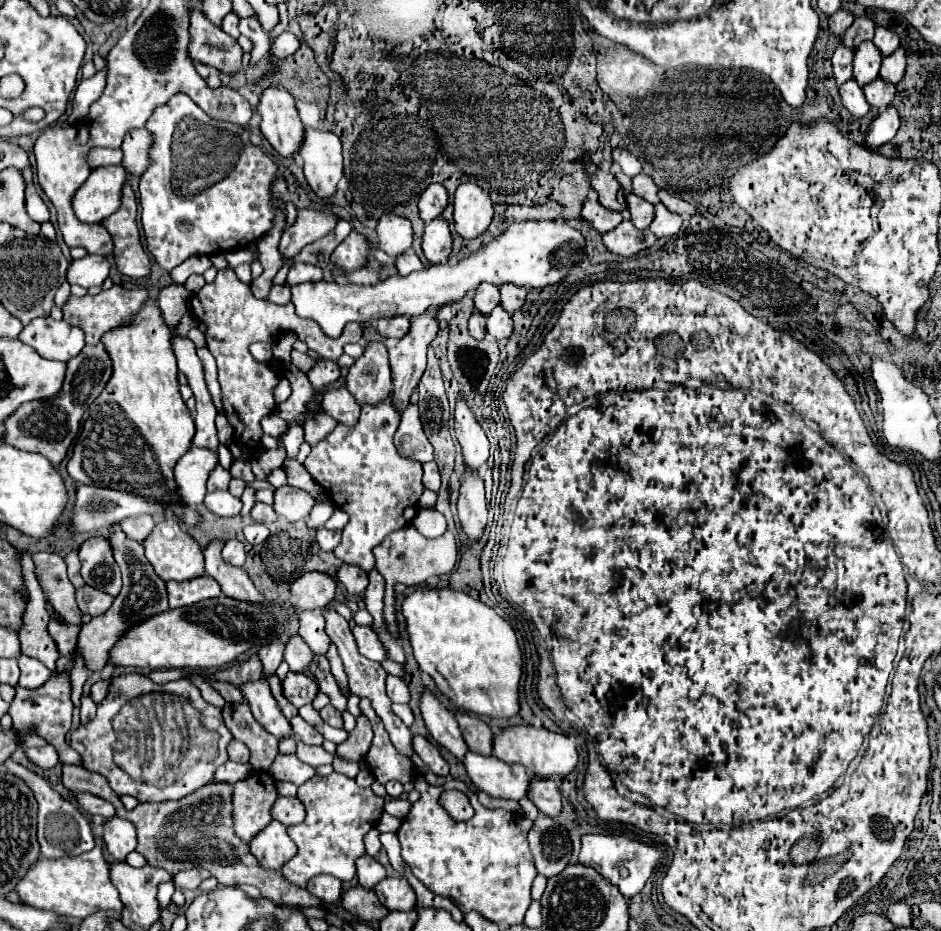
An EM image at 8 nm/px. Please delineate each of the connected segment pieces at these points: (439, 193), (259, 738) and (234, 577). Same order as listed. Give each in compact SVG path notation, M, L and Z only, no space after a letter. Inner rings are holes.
M430 184L430 188L426 188L426 192L420 196L420 202L418 202L420 218L424 222L434 220L436 216L440 216L444 212L446 204L448 204L446 188L442 184Z
M246 702L226 704L222 714L230 734L250 748L250 764L254 770L268 770L278 754L278 740L252 716Z
M212 542L206 552L206 574L210 574L222 588L222 594L232 598L232 600L246 600L250 604L264 604L264 596L254 588L252 580L248 578L248 574L242 568L230 568L224 560L222 560L222 544L220 542Z

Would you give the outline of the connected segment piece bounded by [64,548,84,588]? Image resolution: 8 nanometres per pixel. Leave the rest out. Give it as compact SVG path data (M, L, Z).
M74 548L72 552L68 552L68 554L64 556L64 560L66 560L66 566L68 566L68 578L70 578L70 582L72 582L76 588L84 586L84 580L82 580L82 576L80 576L80 560L78 560L78 548Z

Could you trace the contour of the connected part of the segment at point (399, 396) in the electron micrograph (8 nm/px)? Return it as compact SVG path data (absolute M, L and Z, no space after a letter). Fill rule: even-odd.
M434 312L418 316L410 324L410 332L396 344L396 348L390 350L390 366L394 374L392 400L400 410L408 406L410 394L418 386L426 368L426 348L438 332L438 322L434 316Z

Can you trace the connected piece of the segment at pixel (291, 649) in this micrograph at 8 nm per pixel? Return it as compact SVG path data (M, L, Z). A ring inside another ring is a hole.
M296 634L296 636L292 636L292 638L286 642L284 660L288 662L290 670L294 670L294 672L300 672L302 668L310 666L312 658L314 658L312 650L308 648L308 644L306 644L306 642L304 642L304 640L302 640L298 634Z

